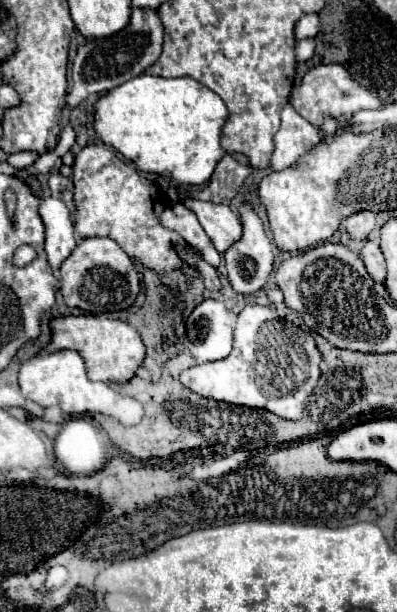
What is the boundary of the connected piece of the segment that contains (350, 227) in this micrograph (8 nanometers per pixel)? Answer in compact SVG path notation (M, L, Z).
M357 212L341 222L341 228L349 234L351 240L367 240L375 230L375 216L371 212Z

